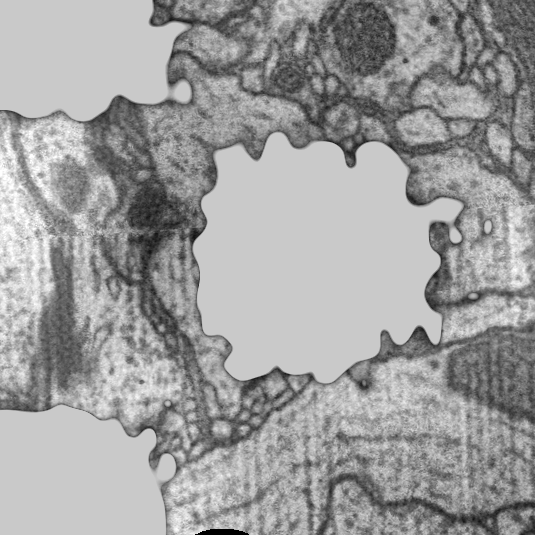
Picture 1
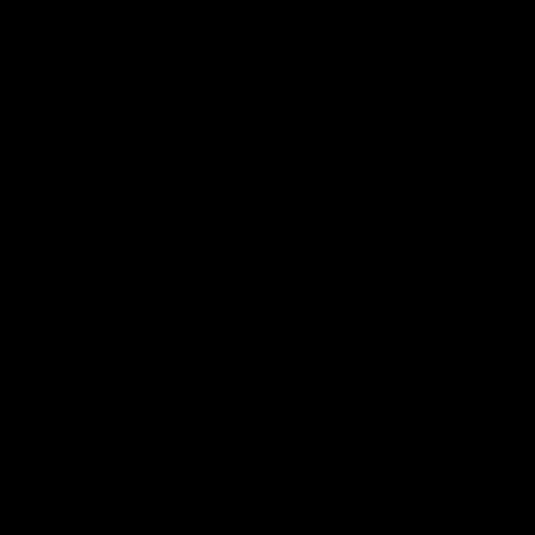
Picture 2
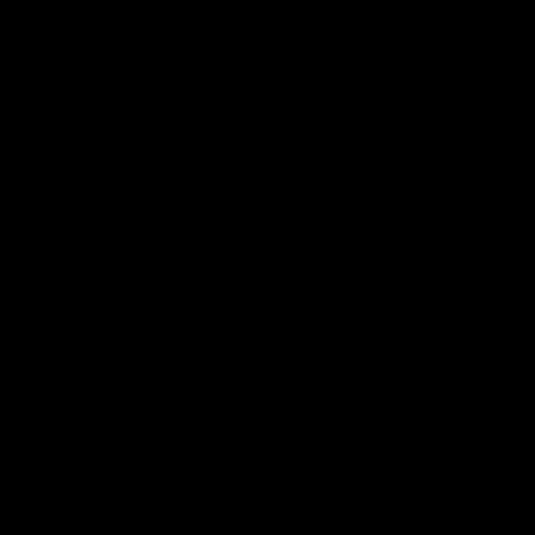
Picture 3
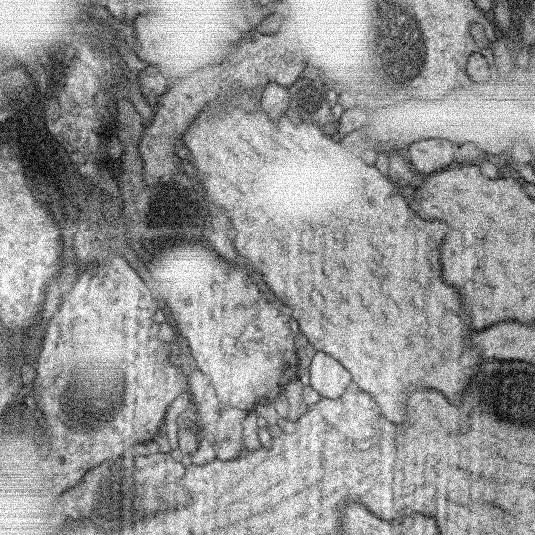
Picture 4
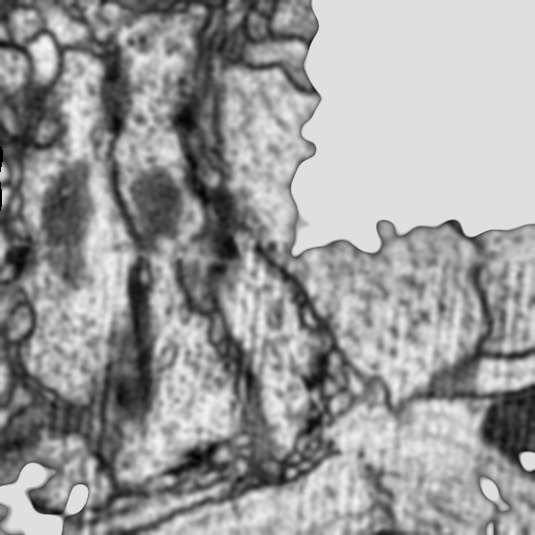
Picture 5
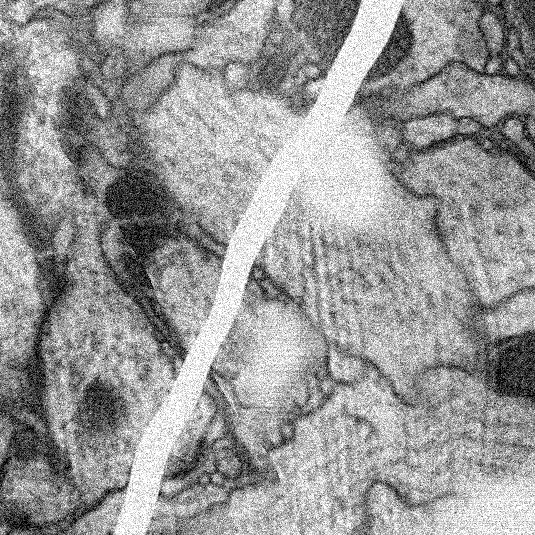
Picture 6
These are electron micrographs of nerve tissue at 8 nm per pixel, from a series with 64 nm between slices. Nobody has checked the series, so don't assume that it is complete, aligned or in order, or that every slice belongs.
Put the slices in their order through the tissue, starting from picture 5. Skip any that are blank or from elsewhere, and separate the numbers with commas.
5, 1, 6, 4

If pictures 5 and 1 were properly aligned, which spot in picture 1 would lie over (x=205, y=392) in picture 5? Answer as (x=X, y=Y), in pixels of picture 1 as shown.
(x=146, y=364)

